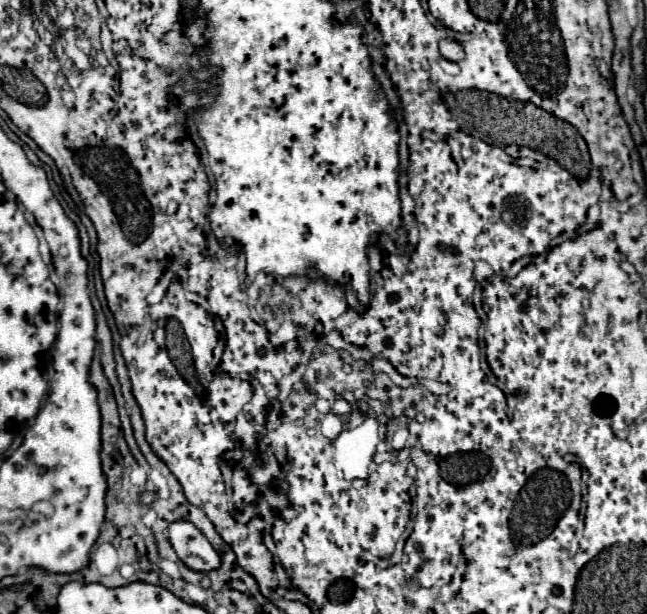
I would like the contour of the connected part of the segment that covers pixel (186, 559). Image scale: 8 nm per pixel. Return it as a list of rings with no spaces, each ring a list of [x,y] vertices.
[[[187,520],[169,524],[169,542],[177,552],[179,560],[193,570],[209,572],[219,566],[219,554],[213,550],[209,540]]]

